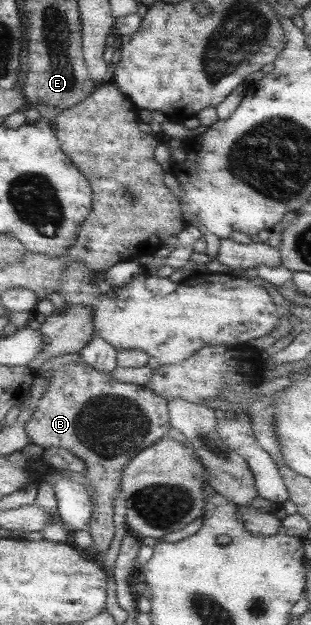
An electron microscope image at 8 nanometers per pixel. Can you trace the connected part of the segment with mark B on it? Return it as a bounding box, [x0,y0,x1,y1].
[24,359,169,564]

